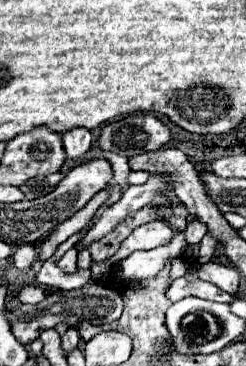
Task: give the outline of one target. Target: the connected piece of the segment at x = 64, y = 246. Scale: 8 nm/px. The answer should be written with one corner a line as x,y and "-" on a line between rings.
83,230
75,233
58,247
58,249
55,251
53,255
55,257
56,263
70,248
74,247
77,240
81,237
82,232

